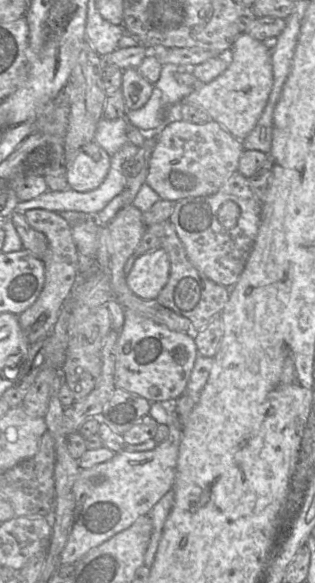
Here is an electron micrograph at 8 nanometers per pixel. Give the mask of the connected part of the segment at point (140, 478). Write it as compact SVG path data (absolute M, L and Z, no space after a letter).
M175 399L161 402L167 410L167 438L152 450L133 452L122 450L106 462L81 469L74 485L75 509L73 526L60 565L75 564L92 548L129 528L140 516L147 515L153 506L170 490L176 476L181 441L181 423L175 412Z

